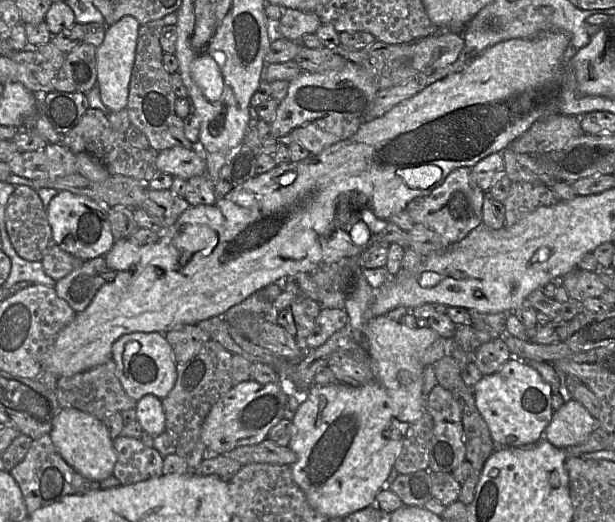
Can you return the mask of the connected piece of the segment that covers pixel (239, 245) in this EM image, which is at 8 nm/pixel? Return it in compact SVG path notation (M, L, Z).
M555 31L543 32L529 39L515 38L499 42L485 50L460 72L453 73L422 88L412 97L394 106L383 116L365 121L354 135L325 148L319 154L310 154L303 160L276 165L268 172L257 174L213 205L190 206L173 225L164 229L156 243L140 246L129 238L115 240L104 258L107 268L115 272L116 276L112 281L106 282L90 305L83 312L77 313L75 318L59 332L54 344L44 355L43 370L59 377L84 372L111 359L112 345L123 335L135 332L160 332L164 334L184 325L196 325L202 320L222 316L229 308L242 302L254 292L272 283L282 283L290 275L299 272L310 273L322 265L339 261L345 257L360 255L368 247L365 244L354 243L349 234L351 227L359 222L362 214L365 216L365 213L368 213L377 219L389 220L392 215L404 211L411 200L430 194L453 170L461 167L472 168L485 157L493 153L502 153L536 122L560 114L566 73L573 70L571 60L565 59L565 51L569 42L568 34Z

